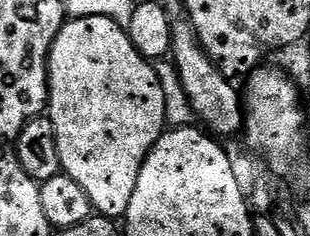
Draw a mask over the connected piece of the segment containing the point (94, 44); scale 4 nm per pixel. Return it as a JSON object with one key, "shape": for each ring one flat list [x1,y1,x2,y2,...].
{"shape":[[88,16,87,18,70,18,62,31,56,36,56,40,50,49,50,101,48,103,48,116,52,120,52,128,56,128,56,148,60,148,60,164,66,175,84,192,88,192,88,200,91,207,103,218,115,220,125,219,128,212,128,204,132,204,132,192,136,192,136,180,140,180,140,168,144,160,150,154,150,149,162,139,167,129,166,123,166,90,158,79,158,74,153,70,151,63,136,52,129,33,120,24,108,20,104,16]]}

